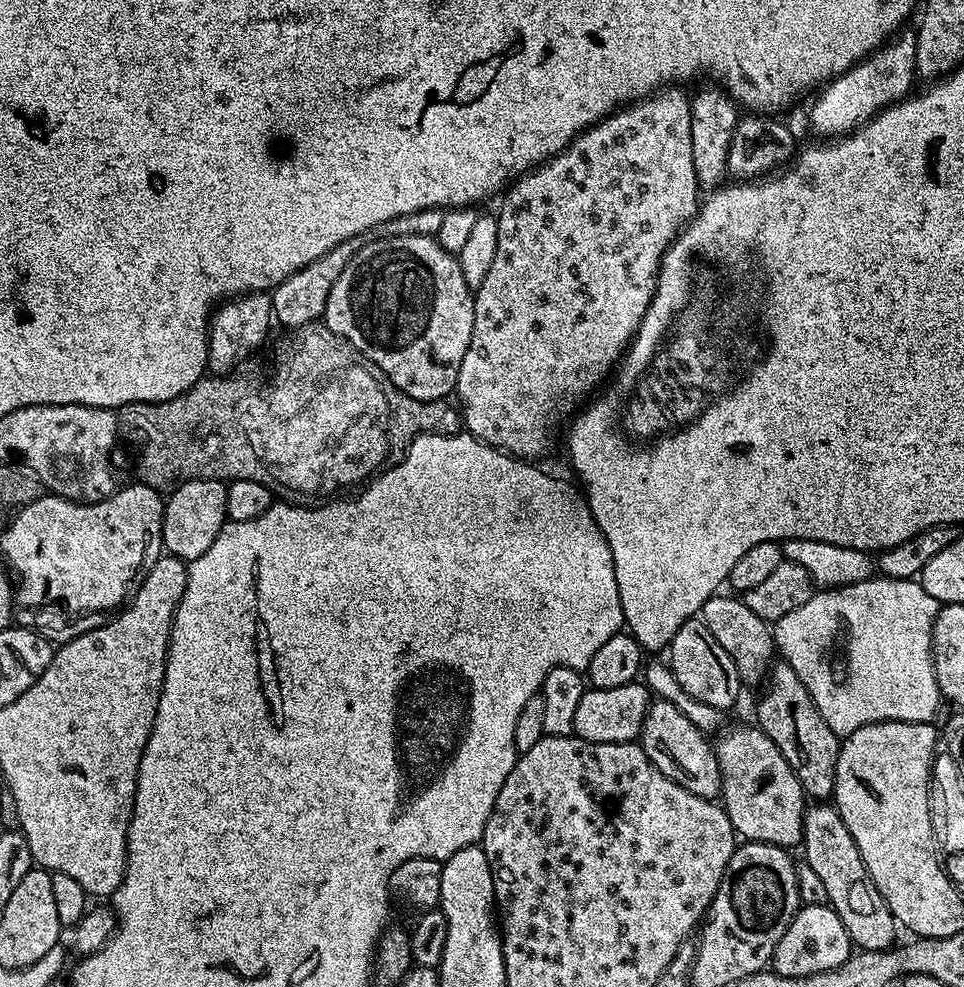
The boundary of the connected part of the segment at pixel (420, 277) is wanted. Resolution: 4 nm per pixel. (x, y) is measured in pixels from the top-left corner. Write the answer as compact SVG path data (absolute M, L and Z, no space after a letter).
M399 236L398 238L386 238L373 244L366 244L364 249L357 254L342 270L338 282L334 284L334 290L330 292L330 298L326 304L326 310L322 317L323 327L328 328L334 334L346 338L358 349L362 356L379 366L382 371L410 398L419 400L442 400L453 395L458 378L458 370L462 366L462 358L466 355L466 348L470 346L470 338L474 334L474 292L469 288L466 278L462 278L462 266L459 259L453 253L448 252L434 236Z

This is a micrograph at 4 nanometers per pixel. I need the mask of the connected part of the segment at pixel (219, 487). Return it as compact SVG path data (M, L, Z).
M185 480L171 489L164 501L162 522L163 551L169 556L179 556L185 562L196 560L210 550L214 538L228 520L226 514L226 490L228 484L222 480Z

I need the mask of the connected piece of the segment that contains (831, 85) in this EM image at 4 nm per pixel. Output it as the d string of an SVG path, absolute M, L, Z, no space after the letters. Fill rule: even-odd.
M904 30L891 37L883 48L871 52L848 72L827 81L824 93L812 104L808 120L820 138L847 136L891 104L898 104L913 91L916 75L916 34ZM828 88L828 89L827 89ZM912 88L912 89L911 89Z

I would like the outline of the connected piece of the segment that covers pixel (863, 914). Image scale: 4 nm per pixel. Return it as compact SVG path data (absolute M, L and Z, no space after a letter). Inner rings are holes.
M816 802L811 805L804 813L804 838L802 849L804 848L803 863L818 874L818 878L826 885L826 898L828 904L842 918L842 926L846 926L846 934L852 940L857 949L866 952L883 952L885 948L893 947L892 940L898 933L898 925L892 911L886 906L878 886L870 878L866 870L866 862L862 862L862 854L858 854L858 846L854 838L850 838L850 830L846 830L846 822L842 822L840 813L828 802Z

